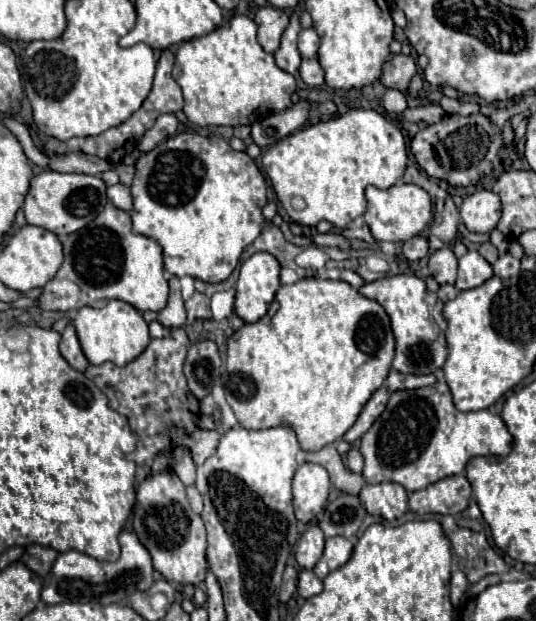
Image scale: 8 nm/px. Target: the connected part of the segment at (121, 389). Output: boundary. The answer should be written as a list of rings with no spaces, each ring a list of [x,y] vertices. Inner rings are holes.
[[[171,328],[167,338],[153,338],[145,352],[125,368],[105,362],[85,370],[85,376],[91,378],[95,386],[99,386],[99,390],[103,390],[103,394],[109,398],[109,406],[127,416],[131,432],[137,434],[137,446],[131,452],[131,460],[137,464],[137,484],[147,476],[153,458],[161,450],[171,450],[177,444],[185,444],[193,452],[197,466],[217,450],[219,432],[197,428],[199,400],[187,390],[187,380],[183,378],[183,362],[189,346],[191,342],[185,330]]]

